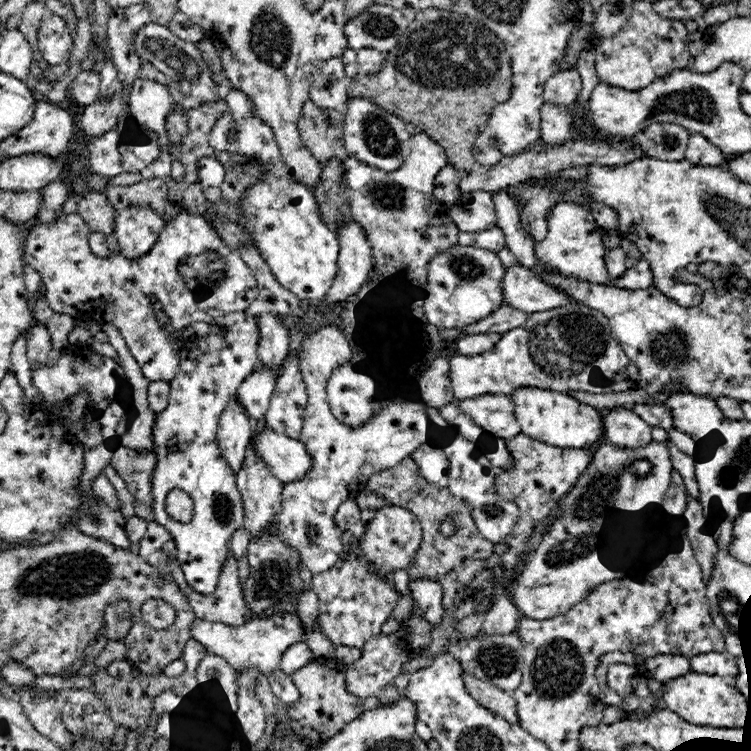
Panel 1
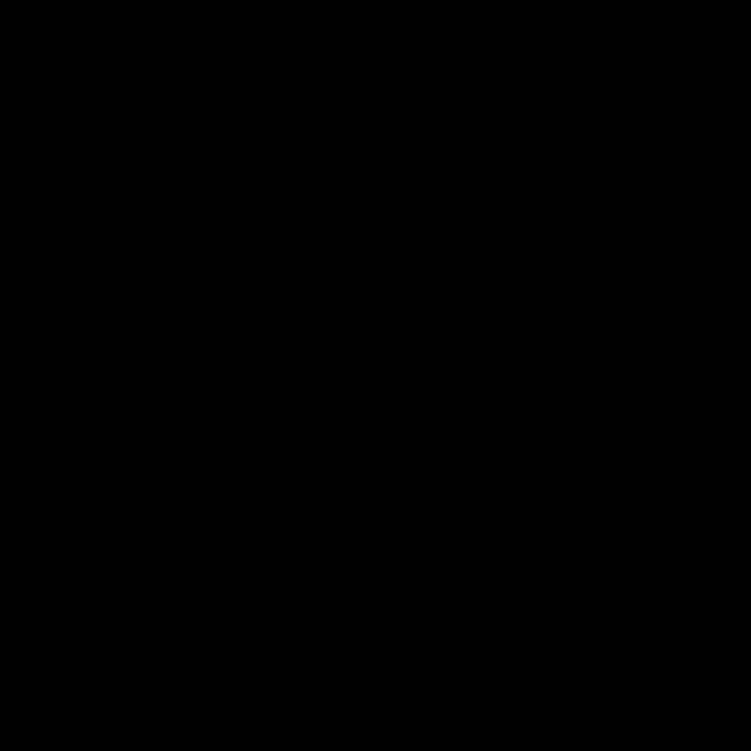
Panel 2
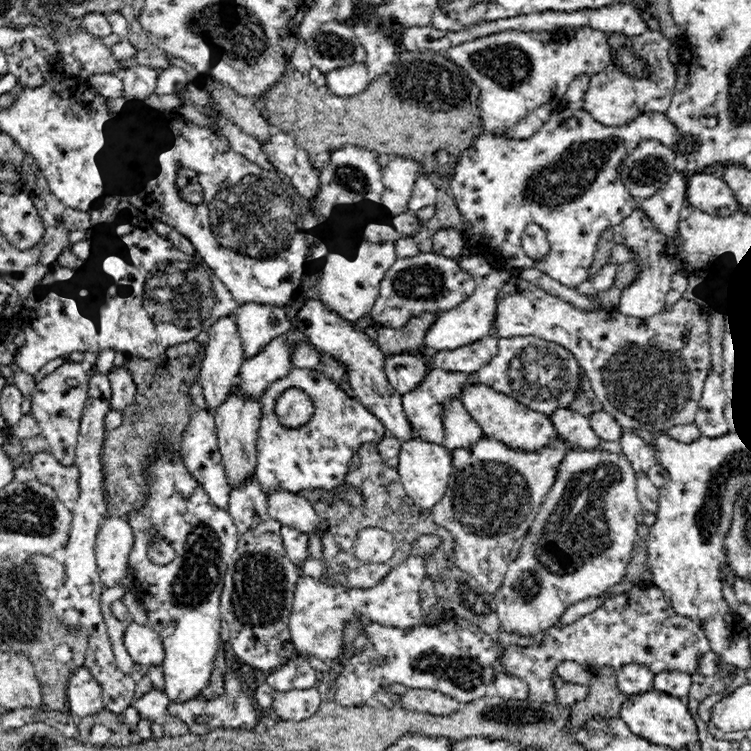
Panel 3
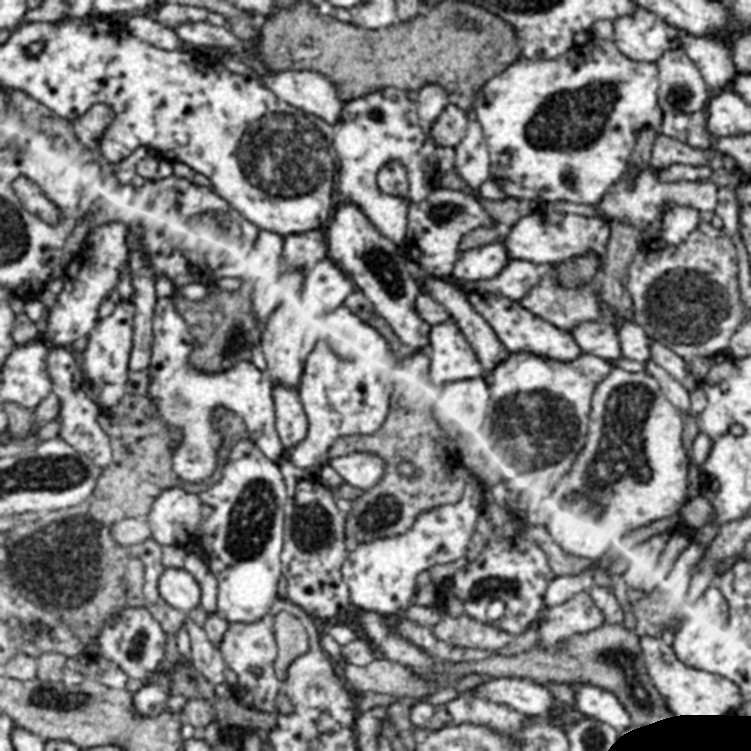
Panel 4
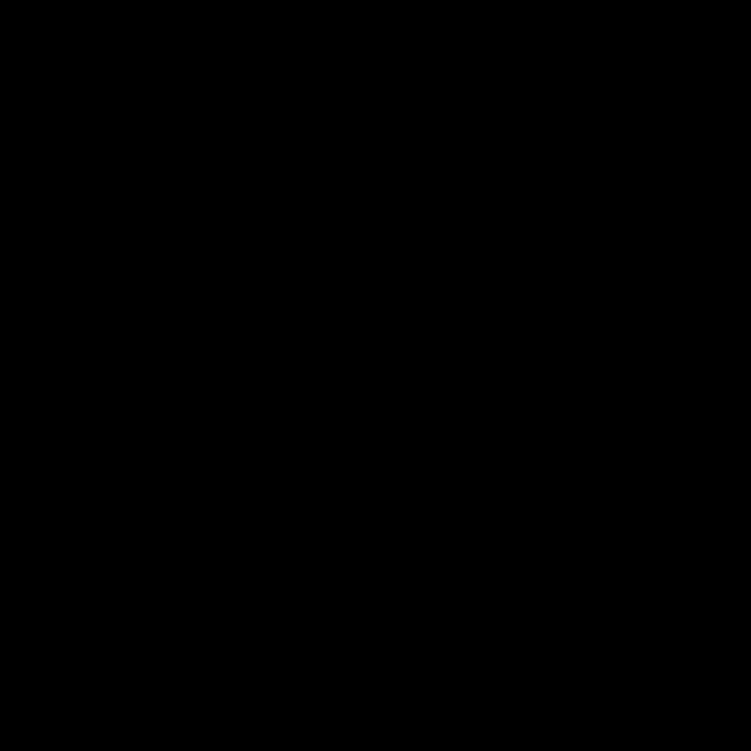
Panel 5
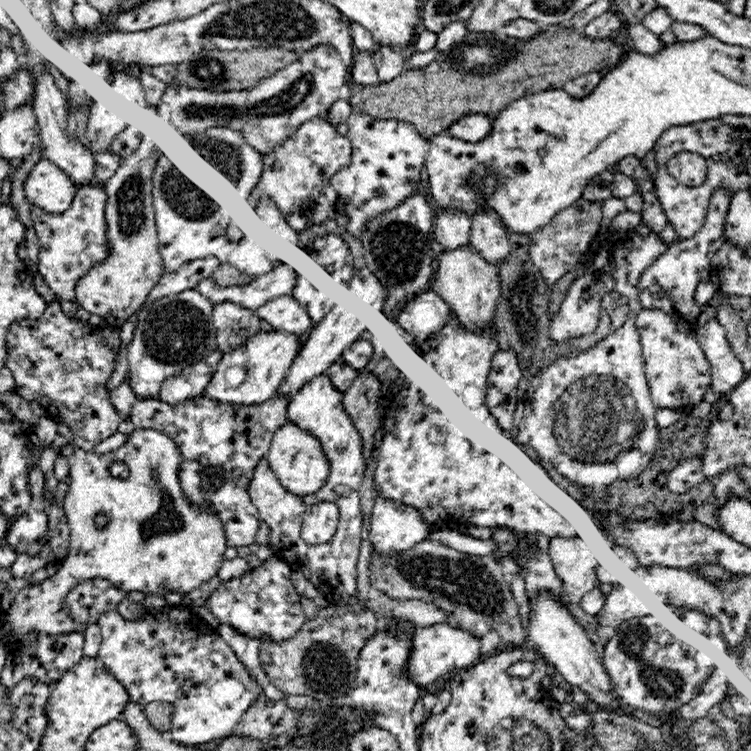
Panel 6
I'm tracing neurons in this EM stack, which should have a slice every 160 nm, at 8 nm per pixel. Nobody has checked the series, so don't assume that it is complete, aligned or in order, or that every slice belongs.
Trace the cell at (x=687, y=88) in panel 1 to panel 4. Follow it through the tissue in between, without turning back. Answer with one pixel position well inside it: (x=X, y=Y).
(x=577, y=117)

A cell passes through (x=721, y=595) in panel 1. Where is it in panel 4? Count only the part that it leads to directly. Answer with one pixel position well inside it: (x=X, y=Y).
(x=731, y=479)

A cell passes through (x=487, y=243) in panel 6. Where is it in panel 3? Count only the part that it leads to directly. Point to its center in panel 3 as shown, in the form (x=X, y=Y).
(x=223, y=359)

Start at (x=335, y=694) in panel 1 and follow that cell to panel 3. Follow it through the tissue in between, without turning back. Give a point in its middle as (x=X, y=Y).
(x=304, y=703)

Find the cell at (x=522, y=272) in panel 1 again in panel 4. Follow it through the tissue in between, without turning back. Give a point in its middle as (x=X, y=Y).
(x=479, y=264)

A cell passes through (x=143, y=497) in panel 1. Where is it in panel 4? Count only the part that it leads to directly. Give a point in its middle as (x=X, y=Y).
(x=78, y=416)

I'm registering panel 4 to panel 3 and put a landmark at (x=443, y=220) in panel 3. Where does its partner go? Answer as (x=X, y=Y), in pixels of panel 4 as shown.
(x=475, y=153)

